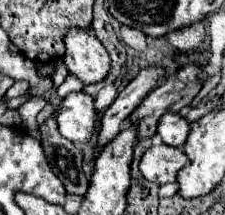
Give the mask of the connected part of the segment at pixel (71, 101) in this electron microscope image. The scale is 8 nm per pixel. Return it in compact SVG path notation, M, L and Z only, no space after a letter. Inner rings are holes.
M84 91L68 93L62 99L62 107L56 115L56 121L62 137L74 143L86 143L92 137L96 125L94 99Z

